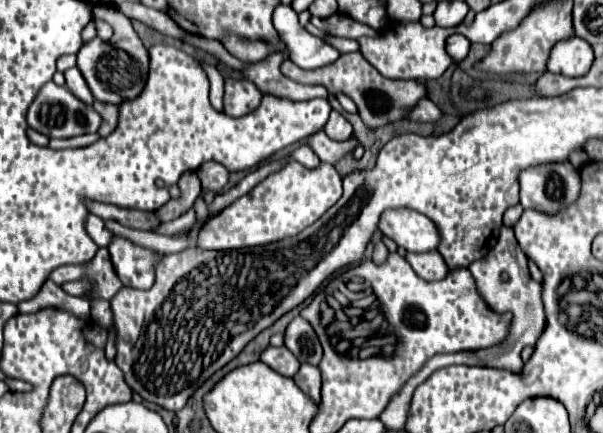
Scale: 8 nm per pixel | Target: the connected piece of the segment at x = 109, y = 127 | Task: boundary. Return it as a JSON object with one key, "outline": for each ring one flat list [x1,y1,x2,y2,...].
{"outline":[[94,101,92,107,96,107,96,113,100,113,100,117,102,117,102,125,100,125,98,135,108,137,116,129,116,123,118,123,118,105]]}

